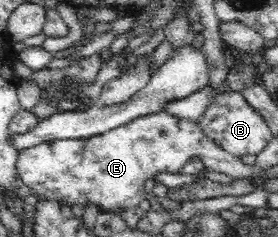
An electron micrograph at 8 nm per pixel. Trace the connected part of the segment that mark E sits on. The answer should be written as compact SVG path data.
M165 111L136 117L120 127L114 127L106 133L89 138L39 143L19 152L16 166L20 180L34 192L38 202L41 200L63 201L70 208L74 204L84 208L87 203L91 203L101 213L120 214L123 210L140 206L146 196L144 183L148 179L154 179L155 175L160 173L176 174L190 159L200 159L206 168L224 173L233 180L252 180L261 173L255 165L247 165L241 161L240 157L222 150L217 143L206 136L198 123L174 117Z

